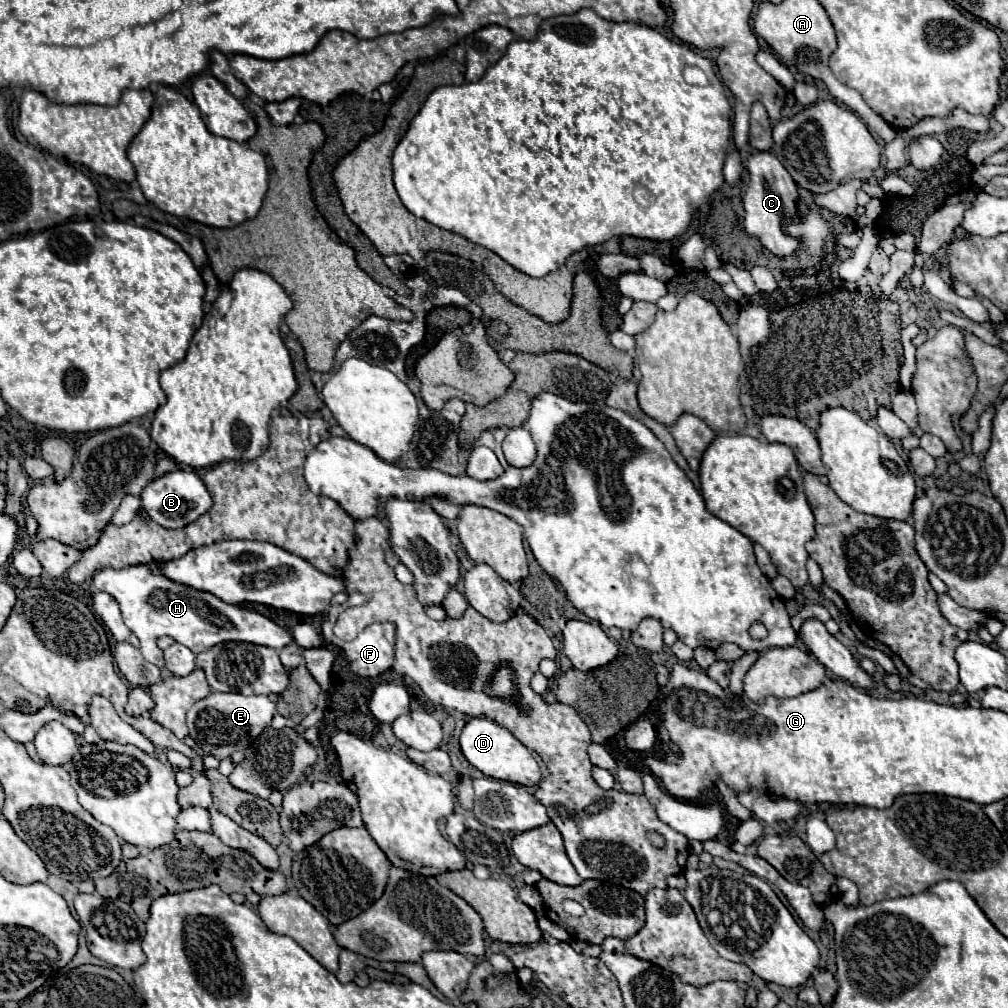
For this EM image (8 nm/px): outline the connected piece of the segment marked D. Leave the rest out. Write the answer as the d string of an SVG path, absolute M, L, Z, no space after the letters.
M472 718L466 722L462 734L460 734L460 750L466 756L466 760L478 768L482 774L496 778L496 780L506 780L506 782L516 782L522 786L534 786L540 782L540 768L538 762L532 758L530 750L504 726L488 720L488 718Z

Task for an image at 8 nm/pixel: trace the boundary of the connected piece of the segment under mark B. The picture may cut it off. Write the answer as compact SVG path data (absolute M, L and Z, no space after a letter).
M182 468L148 482L140 494L140 500L142 500L142 510L150 516L150 520L158 522L160 526L168 530L184 528L186 524L194 522L198 516L202 516L212 506L212 496L206 490L200 476L192 470L182 470Z

